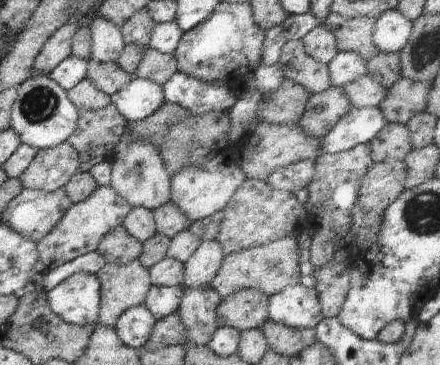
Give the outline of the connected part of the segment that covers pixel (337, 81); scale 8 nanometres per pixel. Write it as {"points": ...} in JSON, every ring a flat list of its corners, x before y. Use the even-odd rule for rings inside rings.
{"points":[[338,51,331,63,328,63,331,85,341,88,357,81,367,74,367,61,353,51]]}

